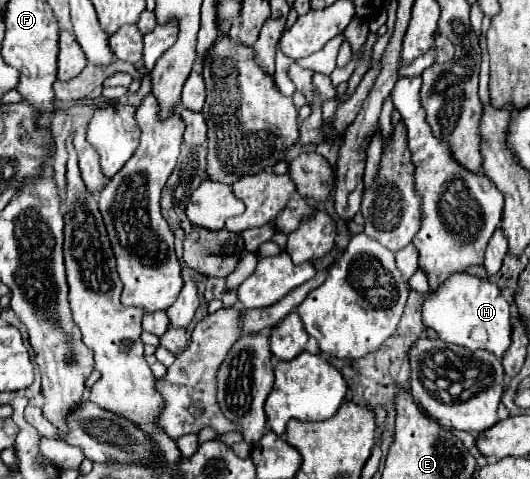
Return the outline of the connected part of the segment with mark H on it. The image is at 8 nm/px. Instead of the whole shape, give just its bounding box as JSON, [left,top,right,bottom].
[422,272,512,360]

